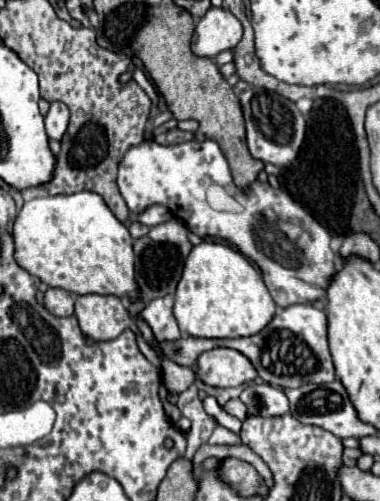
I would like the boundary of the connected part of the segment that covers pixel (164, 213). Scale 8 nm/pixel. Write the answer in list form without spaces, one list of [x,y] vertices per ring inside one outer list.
[[[149,206],[143,214],[137,216],[139,222],[143,222],[145,226],[157,226],[157,224],[163,224],[171,218],[171,212],[167,206]]]

